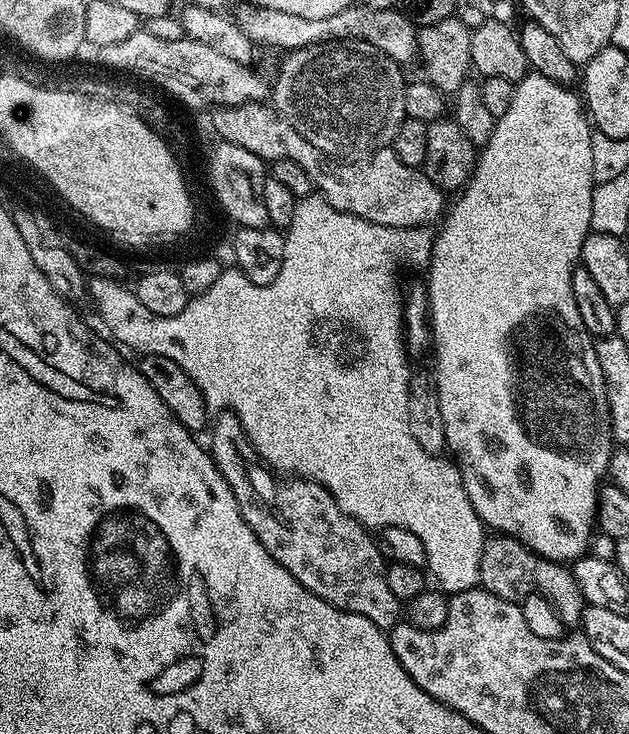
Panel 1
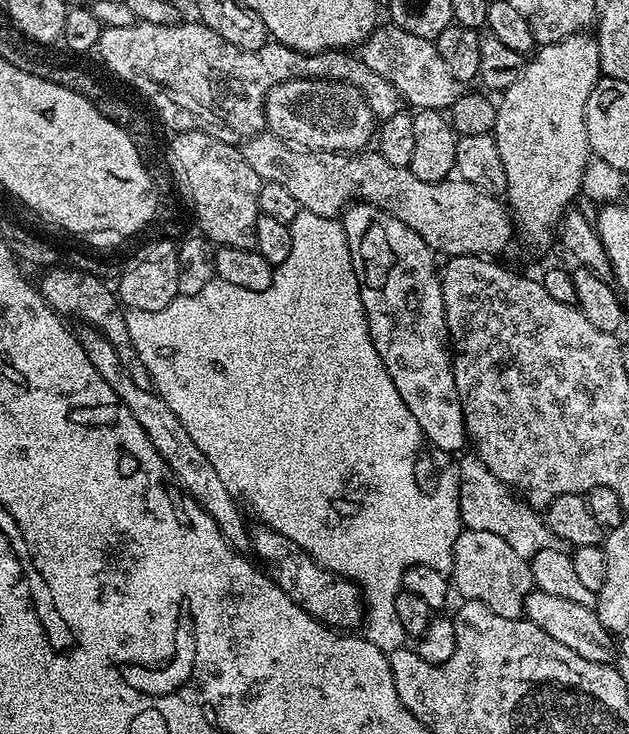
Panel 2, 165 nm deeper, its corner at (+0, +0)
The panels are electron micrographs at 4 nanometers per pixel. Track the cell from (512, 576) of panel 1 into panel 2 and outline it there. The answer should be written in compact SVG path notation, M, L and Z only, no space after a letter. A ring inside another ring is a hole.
M486 530L461 531L454 542L450 580L464 600L482 602L494 610L494 614L502 614L502 618L511 620L524 616L526 598L534 591L531 563L519 557L498 534L487 533Z

